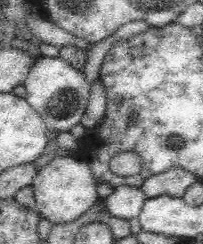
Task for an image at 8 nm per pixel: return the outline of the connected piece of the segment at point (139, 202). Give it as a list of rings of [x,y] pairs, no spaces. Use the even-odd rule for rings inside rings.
[[[123,184],[123,186],[113,188],[113,192],[104,199],[104,202],[111,215],[130,221],[141,212],[145,199],[140,188]]]

